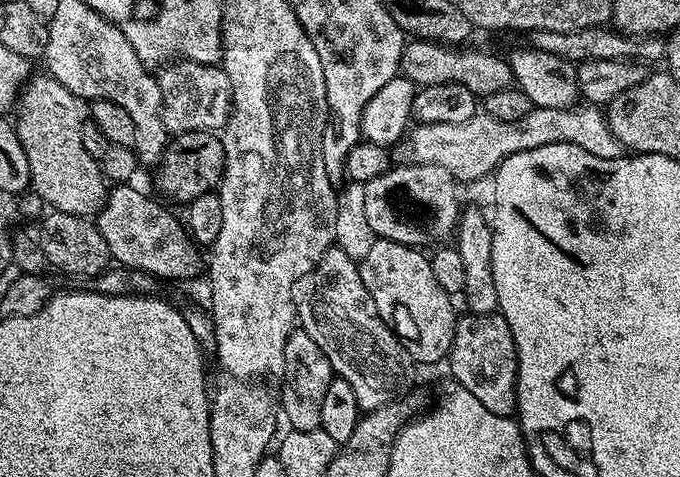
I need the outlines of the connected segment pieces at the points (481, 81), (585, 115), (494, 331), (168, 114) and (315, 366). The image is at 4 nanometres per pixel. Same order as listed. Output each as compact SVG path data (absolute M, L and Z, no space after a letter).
M409 39L402 50L399 75L405 76L420 88L443 84L466 86L466 90L470 90L478 98L513 87L512 67L503 55L495 56L492 52L479 52L476 48L468 47L437 44L435 40Z
M587 102L577 103L571 108L538 108L533 106L526 118L518 118L518 122L498 122L498 118L490 118L482 110L477 111L474 118L467 122L434 122L433 124L416 124L407 133L406 145L413 161L418 164L433 164L442 166L442 170L449 172L456 181L480 180L483 176L491 177L500 163L519 152L534 150L538 146L550 146L551 144L569 144L586 150L586 154L594 154L594 158L606 158L616 160L625 155L626 150L618 138L614 138L614 130L610 130L605 109L593 106Z
M499 311L490 314L464 314L457 319L454 342L446 357L446 365L452 371L451 379L462 385L490 414L512 416L516 410L516 347L514 334Z
M183 58L161 67L158 72L160 89L162 90L162 122L169 134L182 132L216 132L223 129L228 122L228 115L232 113L232 87L230 78L225 74L223 67L213 64L199 64L193 60Z
M299 326L292 329L290 338L286 338L284 351L284 370L280 384L280 408L288 419L287 427L294 432L314 430L322 422L322 401L326 390L334 378L330 358L322 354L318 342L306 334L306 330Z

